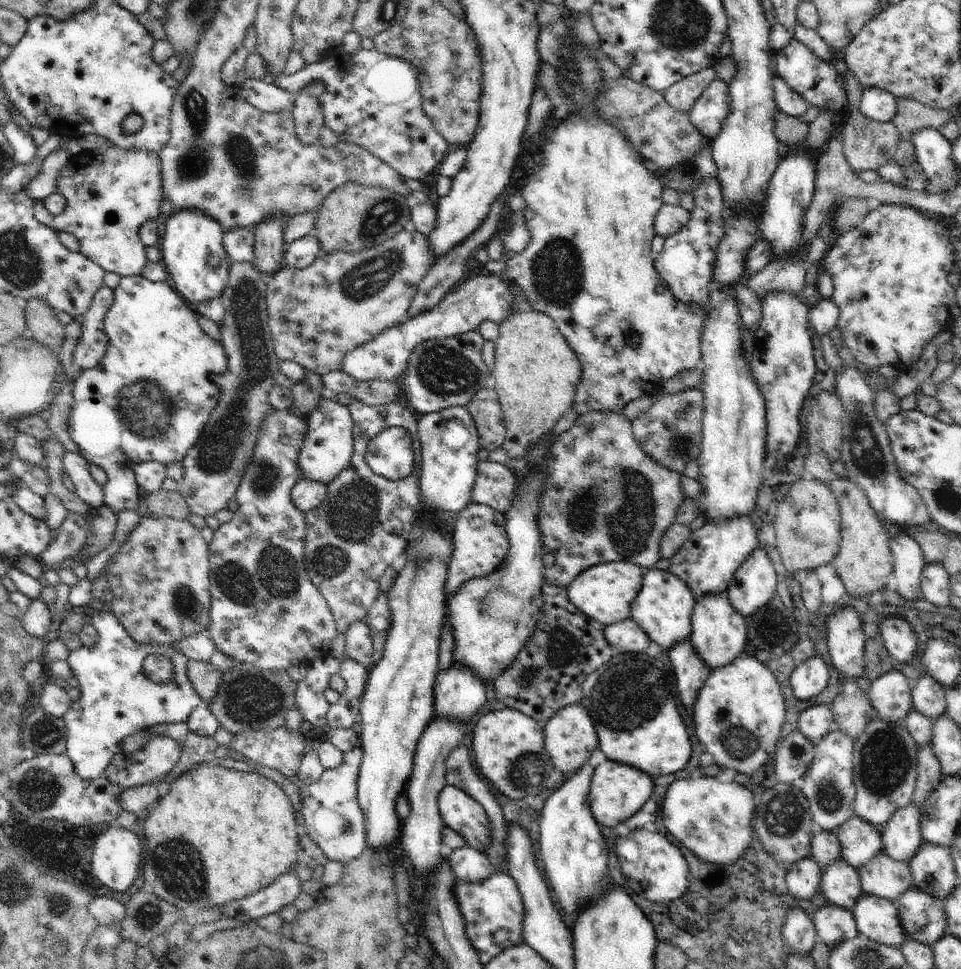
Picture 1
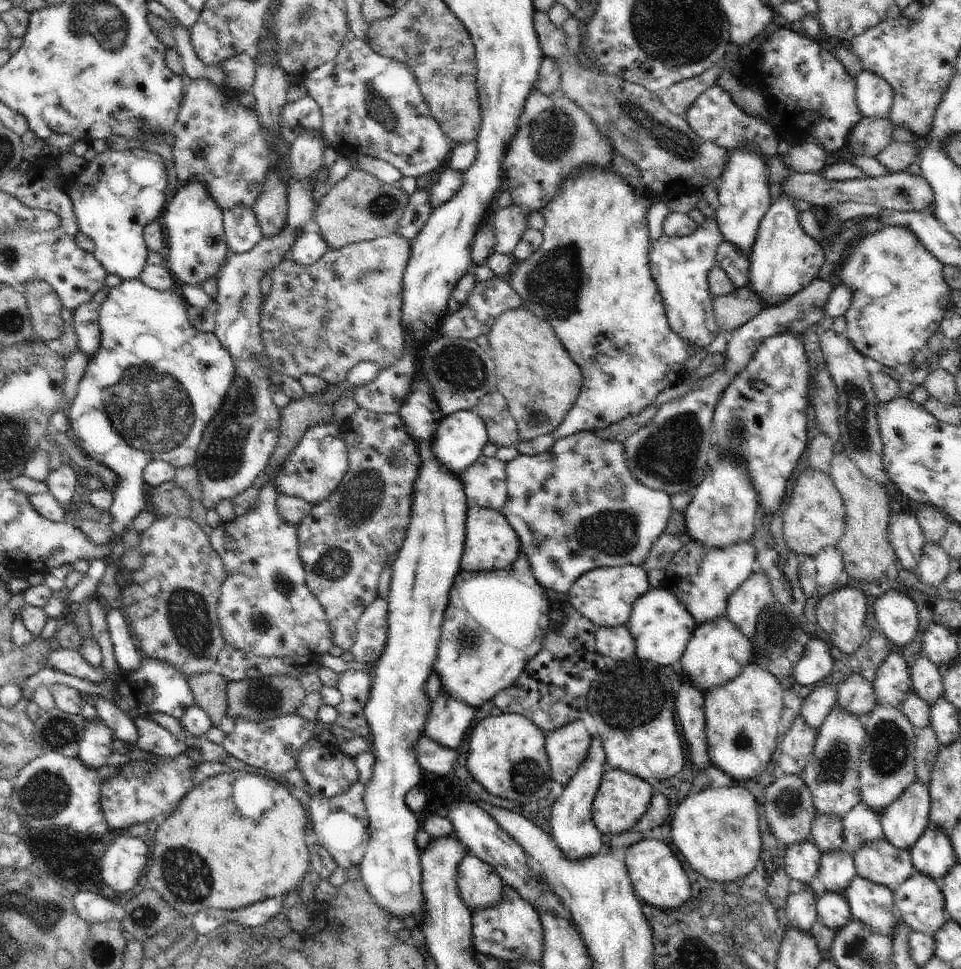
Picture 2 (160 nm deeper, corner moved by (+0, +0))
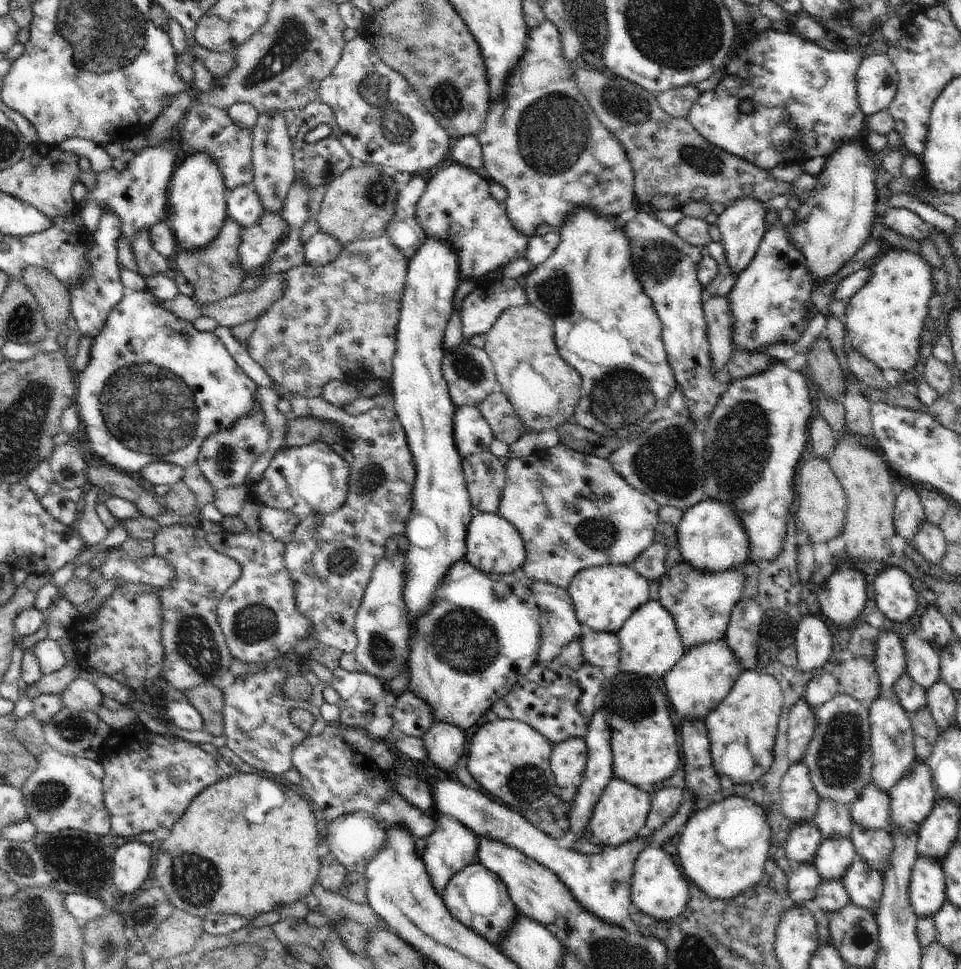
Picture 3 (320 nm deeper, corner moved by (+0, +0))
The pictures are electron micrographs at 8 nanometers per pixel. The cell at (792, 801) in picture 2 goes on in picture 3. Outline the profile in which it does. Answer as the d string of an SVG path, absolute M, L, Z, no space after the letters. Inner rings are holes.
M798 761L790 765L780 783L781 811L793 822L793 826L812 820L816 814L820 798L810 775L806 763Z

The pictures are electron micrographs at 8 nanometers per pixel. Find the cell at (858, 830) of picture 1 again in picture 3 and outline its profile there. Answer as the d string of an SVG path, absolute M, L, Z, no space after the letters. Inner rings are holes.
M867 784L851 805L851 817L864 829L886 829L889 827L891 808L890 795L876 785Z

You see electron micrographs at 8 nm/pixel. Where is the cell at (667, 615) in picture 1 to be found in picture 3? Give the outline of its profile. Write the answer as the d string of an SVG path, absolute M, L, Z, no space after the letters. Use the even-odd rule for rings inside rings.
M651 599L636 609L616 636L620 643L619 663L616 668L622 673L663 678L686 652L675 625L675 618L658 601Z

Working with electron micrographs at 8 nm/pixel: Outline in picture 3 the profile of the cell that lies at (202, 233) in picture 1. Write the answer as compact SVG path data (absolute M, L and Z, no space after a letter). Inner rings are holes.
M192 154L183 158L170 181L170 223L177 238L179 250L198 252L208 248L218 238L227 220L228 191L218 164L208 154Z

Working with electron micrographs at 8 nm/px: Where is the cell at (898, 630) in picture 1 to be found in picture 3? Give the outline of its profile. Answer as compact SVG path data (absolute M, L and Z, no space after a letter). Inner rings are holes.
M886 568L878 574L876 604L881 612L893 621L904 623L917 609L917 592L912 578L902 568Z

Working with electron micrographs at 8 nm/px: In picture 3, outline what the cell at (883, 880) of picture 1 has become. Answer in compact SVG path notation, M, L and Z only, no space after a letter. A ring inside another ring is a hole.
M855 824L849 837L854 843L858 856L862 857L870 867L884 873L890 864L894 843L891 834L886 829L864 829Z

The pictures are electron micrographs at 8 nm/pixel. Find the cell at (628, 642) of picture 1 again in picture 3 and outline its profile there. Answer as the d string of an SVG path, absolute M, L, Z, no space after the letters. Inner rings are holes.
M585 627L580 639L581 653L588 664L606 669L619 663L620 643L616 634Z

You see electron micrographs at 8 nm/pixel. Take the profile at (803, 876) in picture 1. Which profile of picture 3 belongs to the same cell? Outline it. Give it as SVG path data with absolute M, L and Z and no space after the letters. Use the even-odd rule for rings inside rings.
M813 818L810 821L796 823L791 828L786 843L787 857L797 863L812 863L823 839Z

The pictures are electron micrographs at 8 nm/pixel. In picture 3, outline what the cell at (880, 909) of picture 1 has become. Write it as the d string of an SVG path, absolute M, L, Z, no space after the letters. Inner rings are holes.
M856 856L841 879L854 904L875 912L883 893L882 873L870 867L862 857Z

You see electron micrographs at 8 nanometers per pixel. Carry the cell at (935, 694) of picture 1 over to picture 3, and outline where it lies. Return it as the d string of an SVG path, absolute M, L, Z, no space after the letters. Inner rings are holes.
M912 631L904 637L906 674L928 690L940 674L940 650L934 648L918 631Z

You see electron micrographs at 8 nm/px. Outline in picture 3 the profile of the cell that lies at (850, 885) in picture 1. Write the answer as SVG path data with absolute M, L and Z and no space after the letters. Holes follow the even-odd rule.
M834 837L823 839L812 862L823 879L841 879L858 856L852 839Z

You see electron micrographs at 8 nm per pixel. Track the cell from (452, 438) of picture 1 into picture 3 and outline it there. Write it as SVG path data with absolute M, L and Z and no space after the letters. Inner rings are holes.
M477 406L456 407L453 419L456 448L463 459L489 450L495 436Z

